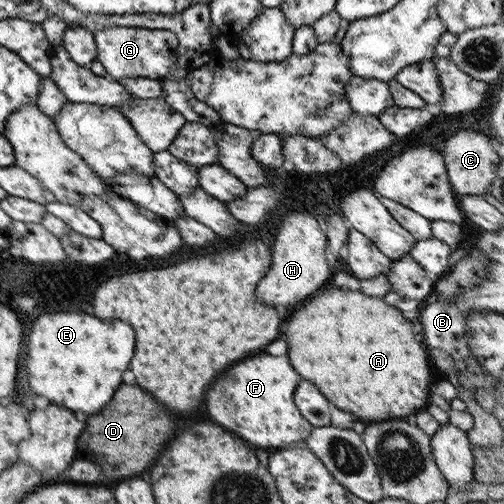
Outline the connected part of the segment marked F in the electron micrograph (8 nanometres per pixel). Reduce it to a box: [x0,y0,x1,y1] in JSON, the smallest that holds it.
[205,354,313,452]

